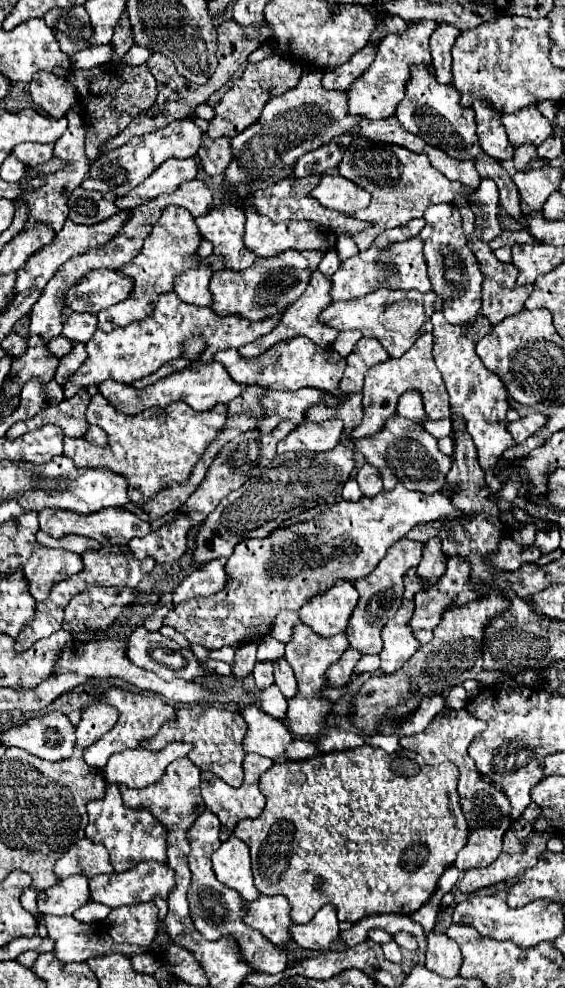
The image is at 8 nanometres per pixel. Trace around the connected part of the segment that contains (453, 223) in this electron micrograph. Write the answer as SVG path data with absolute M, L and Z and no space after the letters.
M435 204L435 206L429 206L425 210L425 228L421 230L421 240L425 242L425 262L427 262L427 268L429 268L429 280L433 284L433 292L439 294L445 304L443 304L443 314L447 318L449 324L457 324L457 326L465 326L465 324L473 324L475 318L479 316L479 308L481 308L481 282L483 282L483 276L481 276L481 270L479 270L479 264L475 262L475 256L471 254L471 248L469 248L469 242L463 234L463 228L461 228L461 214L455 206L451 204Z

